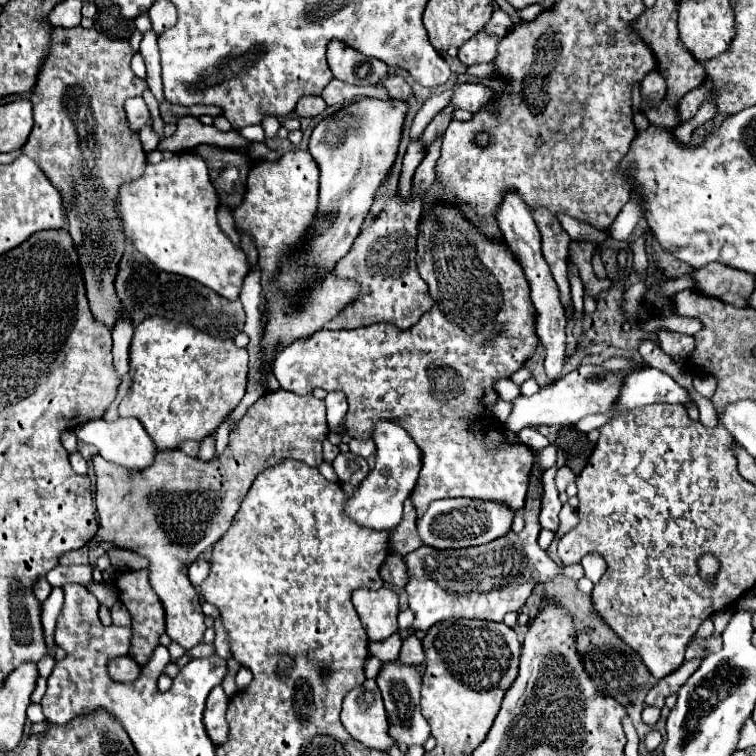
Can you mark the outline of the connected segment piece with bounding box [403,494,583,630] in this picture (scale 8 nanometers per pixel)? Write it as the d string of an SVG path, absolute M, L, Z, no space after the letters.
M529 494L523 510L527 512L527 524L519 534L507 532L491 544L463 550L437 550L431 546L421 546L411 554L403 556L409 574L405 592L409 596L409 608L415 614L413 628L429 630L433 624L453 618L503 622L503 616L507 612L519 610L525 604L537 584L543 584L555 576L579 580L583 576L581 564L561 566L553 562L545 550L539 548L539 510L541 494Z

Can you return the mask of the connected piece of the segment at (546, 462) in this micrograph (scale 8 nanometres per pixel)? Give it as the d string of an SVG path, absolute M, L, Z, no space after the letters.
M547 446L547 448L539 450L539 460L537 460L537 464L539 464L541 470L545 470L545 468L549 468L549 466L555 466L555 460L557 460L557 448L555 448L555 446Z

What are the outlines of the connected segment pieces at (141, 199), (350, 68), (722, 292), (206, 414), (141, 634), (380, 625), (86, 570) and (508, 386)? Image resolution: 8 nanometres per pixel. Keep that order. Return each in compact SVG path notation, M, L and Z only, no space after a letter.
M189 152L175 154L159 164L147 164L145 174L119 190L119 214L125 236L159 270L187 276L215 290L227 300L237 300L243 278L251 270L245 252L235 246L217 224L219 198L203 158Z
M339 40L329 42L327 62L337 80L355 86L377 84L389 70L387 64L383 64L381 60L369 58Z
M711 262L701 270L693 270L691 274L697 280L695 290L701 290L701 294L705 296L719 298L739 308L747 306L749 294L753 292L753 286L755 286L753 274L729 268L719 262Z
M151 316L145 318L139 326L135 326L135 334L129 346L129 376L131 376L131 388L127 392L127 396L121 400L119 404L119 416L135 416L145 430L149 432L149 436L153 438L153 442L159 446L159 450L173 450L179 442L183 440L203 440L207 434L213 434L215 428L223 422L223 418L239 404L239 400L245 394L245 386L247 386L247 366L249 358L247 358L247 350L245 348L237 348L235 342L231 338L211 338L209 334L203 334L201 330L195 330L191 324L181 324L181 322L173 322L161 316Z
M125 570L115 574L115 586L119 592L119 602L129 610L133 618L133 636L131 636L131 648L129 656L145 666L149 658L153 656L153 650L159 646L159 636L165 634L165 610L159 602L159 596L149 586L149 574L147 570Z
M359 588L353 592L351 600L369 640L387 640L391 634L399 630L399 600L393 590Z
M55 566L47 580L51 586L65 586L65 584L87 584L91 582L91 566Z
M501 380L501 400L515 400L521 396L521 388L513 380Z

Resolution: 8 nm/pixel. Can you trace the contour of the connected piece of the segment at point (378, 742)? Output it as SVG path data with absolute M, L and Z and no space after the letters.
M365 680L345 696L341 722L345 730L367 748L387 750L397 744L387 734L389 722L375 680Z

